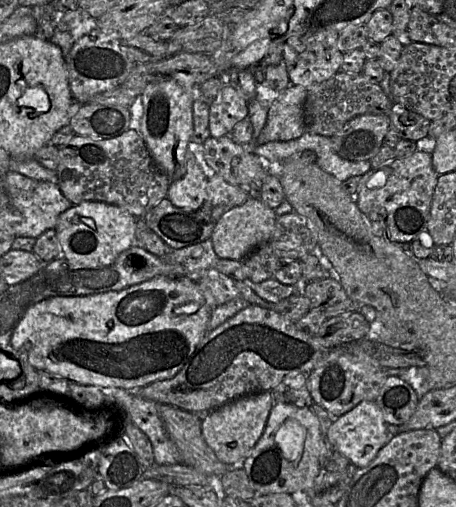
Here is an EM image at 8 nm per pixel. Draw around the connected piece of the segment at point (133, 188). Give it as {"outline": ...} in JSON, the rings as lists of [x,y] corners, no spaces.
{"outline":[[[130,128],[115,138],[104,140],[74,135],[68,143],[56,147],[59,148],[60,158],[56,169],[58,187],[72,205],[82,201],[100,201],[117,205],[134,217],[142,218],[149,209],[167,197],[170,181],[153,160],[138,130]]]}

